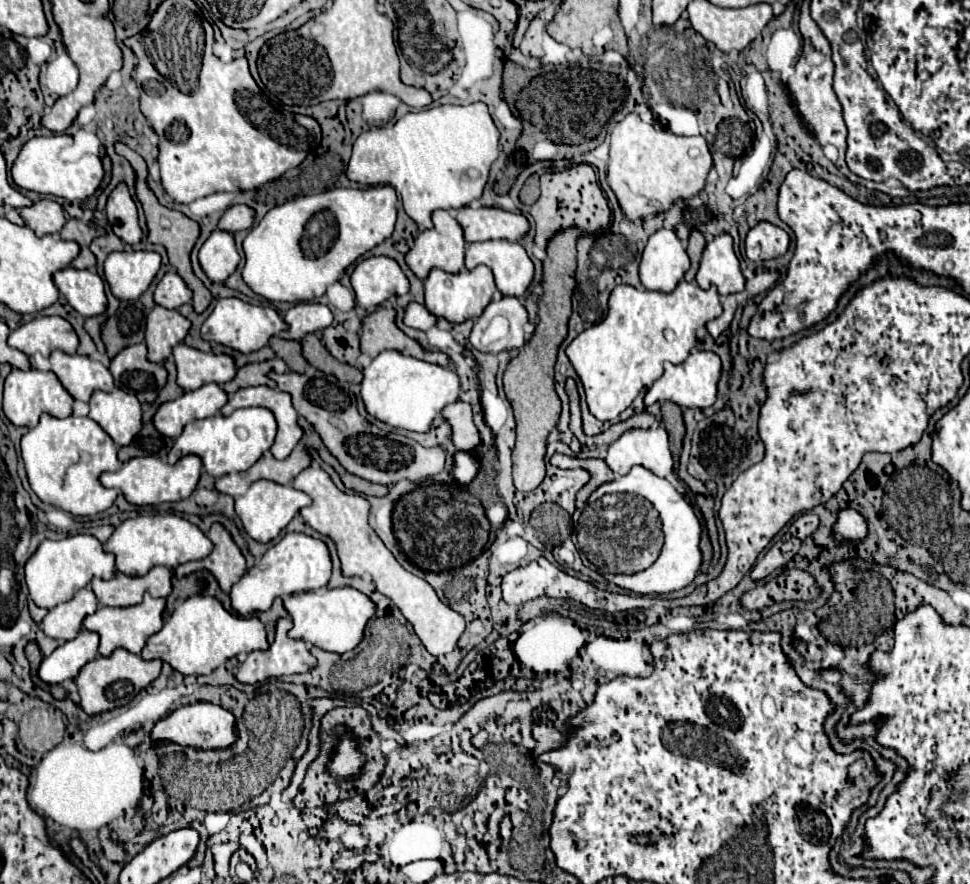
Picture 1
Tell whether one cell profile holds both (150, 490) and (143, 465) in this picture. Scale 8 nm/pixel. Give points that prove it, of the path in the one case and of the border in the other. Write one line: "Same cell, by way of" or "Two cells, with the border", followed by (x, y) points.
Same cell, by way of (145, 478)

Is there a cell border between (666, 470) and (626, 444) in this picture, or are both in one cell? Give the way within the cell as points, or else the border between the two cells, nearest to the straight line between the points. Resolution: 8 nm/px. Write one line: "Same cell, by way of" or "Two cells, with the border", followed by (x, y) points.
Same cell, by way of (648, 452)

